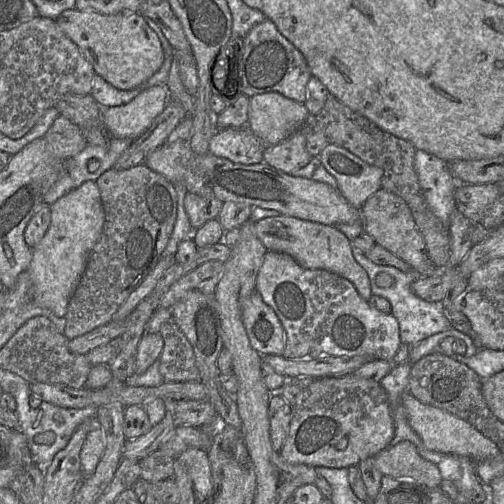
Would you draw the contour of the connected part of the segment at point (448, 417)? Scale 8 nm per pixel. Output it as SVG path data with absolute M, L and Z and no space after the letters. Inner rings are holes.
M409 391L401 395L401 404L405 408L410 426L429 450L467 456L474 462L492 459L501 454L497 445L470 423L443 409L420 402Z

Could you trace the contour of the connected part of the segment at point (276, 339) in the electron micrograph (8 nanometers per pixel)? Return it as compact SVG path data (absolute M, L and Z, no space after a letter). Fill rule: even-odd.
M254 291L243 303L241 318L251 347L261 356L283 356L285 333L271 307Z

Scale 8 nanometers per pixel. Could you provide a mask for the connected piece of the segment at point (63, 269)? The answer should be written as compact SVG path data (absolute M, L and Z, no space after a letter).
M89 180L51 205L49 228L32 248L28 271L33 287L33 301L57 317L64 317L69 301L86 268L88 257L99 240L105 223L105 211L99 187Z

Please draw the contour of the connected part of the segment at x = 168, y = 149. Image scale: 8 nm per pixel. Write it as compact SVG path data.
M188 140L165 142L163 145L151 151L145 158L144 163L153 171L161 174L171 183L182 183L187 192L205 197L215 197L220 201L236 202L278 211L281 215L298 218L305 221L316 222L328 226L354 223L361 221L361 209L356 209L348 203L341 193L331 186L308 178L295 177L281 170L275 169L265 162L257 164L242 164L232 162L207 152L206 154L195 153Z

